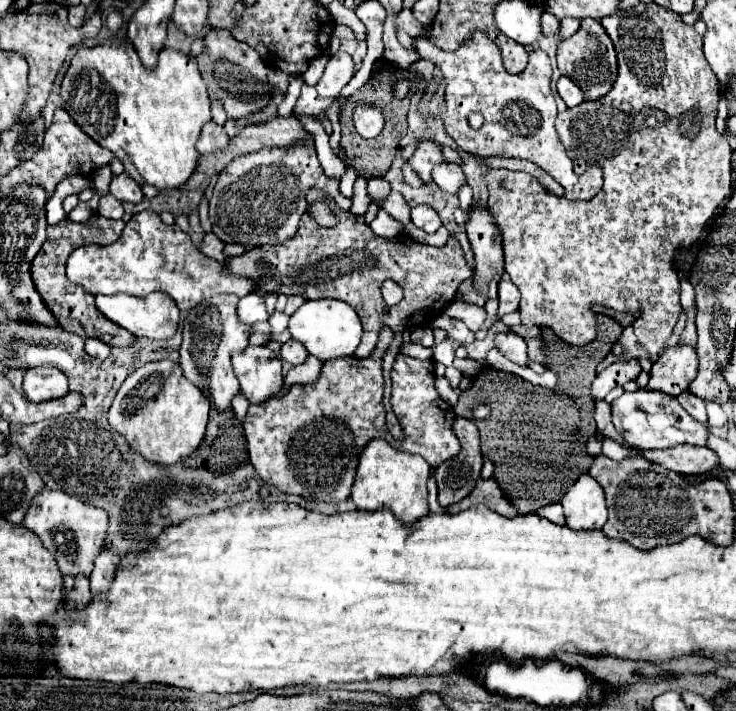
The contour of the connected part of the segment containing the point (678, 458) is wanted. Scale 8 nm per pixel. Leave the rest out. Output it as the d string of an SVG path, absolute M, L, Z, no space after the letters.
M673 446L665 450L641 452L641 456L679 474L701 474L719 466L717 456L709 448L701 446Z

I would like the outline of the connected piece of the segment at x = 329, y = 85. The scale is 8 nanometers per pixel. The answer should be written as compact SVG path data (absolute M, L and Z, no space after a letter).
M339 50L337 54L333 54L329 58L329 64L315 88L317 88L319 96L335 98L347 86L347 82L351 78L353 78L353 60L347 52Z

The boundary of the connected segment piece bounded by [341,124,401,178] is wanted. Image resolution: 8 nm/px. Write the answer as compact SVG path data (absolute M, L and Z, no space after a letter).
M395 126L385 128L385 132L381 132L375 140L363 140L363 138L355 138L349 134L341 134L341 146L349 158L349 162L355 164L357 174L371 178L371 176L383 176L397 150L399 150L399 132L395 130Z

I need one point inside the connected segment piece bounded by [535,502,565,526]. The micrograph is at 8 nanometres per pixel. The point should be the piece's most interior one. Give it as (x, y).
(554, 512)

